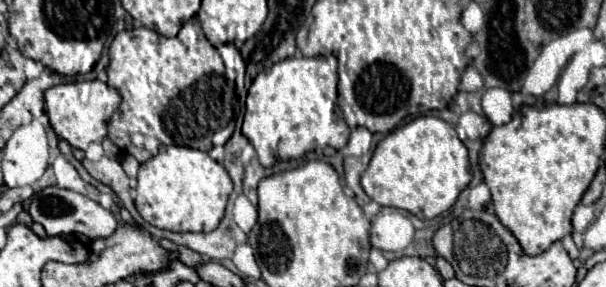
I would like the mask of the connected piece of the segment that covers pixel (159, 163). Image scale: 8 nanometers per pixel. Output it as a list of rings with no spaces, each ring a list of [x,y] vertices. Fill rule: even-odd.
[[[162,145],[156,157],[140,165],[134,203],[140,217],[154,227],[200,233],[212,231],[220,223],[230,193],[232,179],[228,171],[208,153],[192,147]]]

